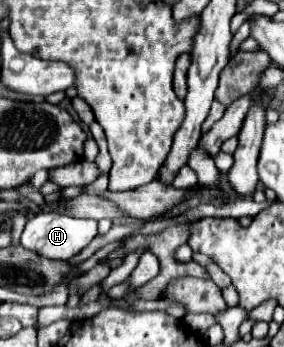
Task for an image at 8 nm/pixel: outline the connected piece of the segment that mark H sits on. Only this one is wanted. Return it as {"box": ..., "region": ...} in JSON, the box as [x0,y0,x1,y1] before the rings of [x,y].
{"box":[20,214,98,260],"region":[[[40,214],[26,222],[26,228],[20,236],[20,244],[26,250],[36,252],[44,258],[70,260],[80,250],[84,250],[96,236],[98,236],[96,220],[78,220],[78,218],[70,218],[70,216],[62,216],[62,214]]]}

